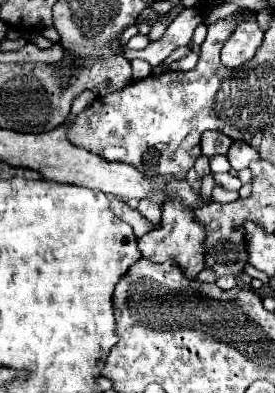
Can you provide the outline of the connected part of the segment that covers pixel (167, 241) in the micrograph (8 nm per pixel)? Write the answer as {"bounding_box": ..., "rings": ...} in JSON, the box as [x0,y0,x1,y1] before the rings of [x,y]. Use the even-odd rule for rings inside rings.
{"bounding_box":[139,198,205,278],"rings":[[[175,198],[175,200],[167,200],[163,204],[163,216],[161,216],[159,228],[151,230],[139,238],[139,250],[141,250],[143,258],[147,258],[151,262],[165,262],[167,258],[175,258],[177,264],[181,264],[181,268],[185,270],[185,274],[195,278],[205,266],[203,242],[205,242],[205,226],[199,220],[195,220],[195,210],[187,208],[187,204],[183,204],[183,200]]]}

